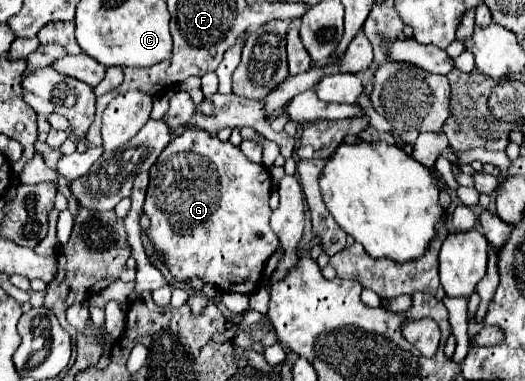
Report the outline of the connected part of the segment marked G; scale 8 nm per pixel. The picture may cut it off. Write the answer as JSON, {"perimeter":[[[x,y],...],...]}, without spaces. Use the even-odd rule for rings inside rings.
{"perimeter":[[[186,127],[180,135],[172,137],[168,149],[160,153],[156,165],[150,169],[150,185],[144,203],[144,211],[152,221],[148,237],[156,249],[168,253],[164,255],[168,271],[178,281],[188,281],[196,275],[206,283],[218,285],[220,291],[250,295],[260,285],[266,261],[278,249],[278,237],[270,229],[268,197],[270,173],[264,165],[248,161],[240,147],[230,141],[220,141],[202,129]]]}

